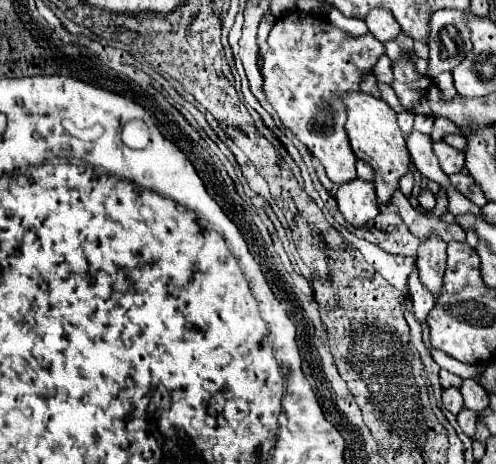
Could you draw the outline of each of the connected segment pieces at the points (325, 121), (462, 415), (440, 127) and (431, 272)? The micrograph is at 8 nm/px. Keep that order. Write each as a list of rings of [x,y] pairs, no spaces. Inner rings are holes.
[[[293,9],[277,19],[267,37],[267,45],[261,57],[263,91],[281,123],[323,163],[327,177],[335,185],[357,179],[357,157],[345,133],[347,109],[339,103],[339,93],[359,91],[363,77],[385,55],[383,43],[371,37],[369,31],[355,37],[335,27],[329,19]]]
[[[461,409],[461,411],[459,411],[457,421],[459,421],[459,427],[463,429],[463,433],[465,433],[467,437],[473,437],[473,435],[475,435],[477,419],[479,419],[479,415],[477,415],[477,413],[473,413],[471,409]]]
[[[437,117],[433,133],[431,133],[433,141],[441,141],[445,133],[457,133],[457,125],[451,123],[451,121],[447,121],[447,119],[443,119],[443,117]]]
[[[429,237],[425,239],[417,249],[417,269],[421,275],[421,281],[425,287],[437,297],[441,293],[443,285],[443,273],[445,273],[445,249],[447,243],[441,237]]]

